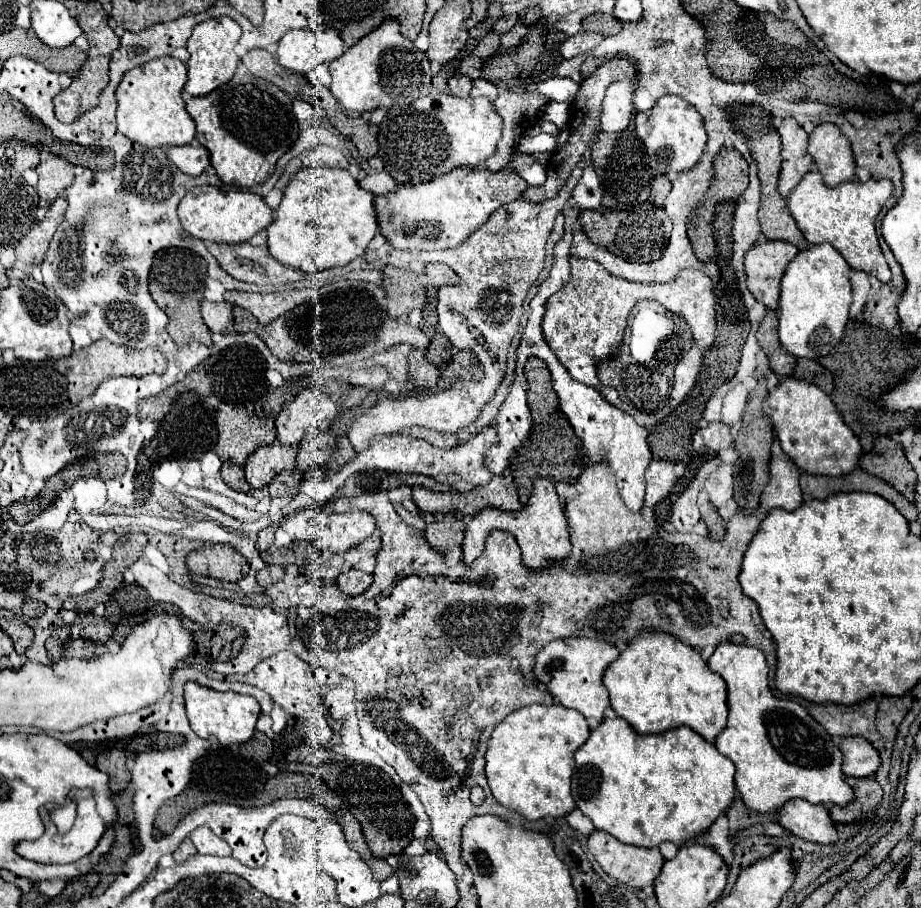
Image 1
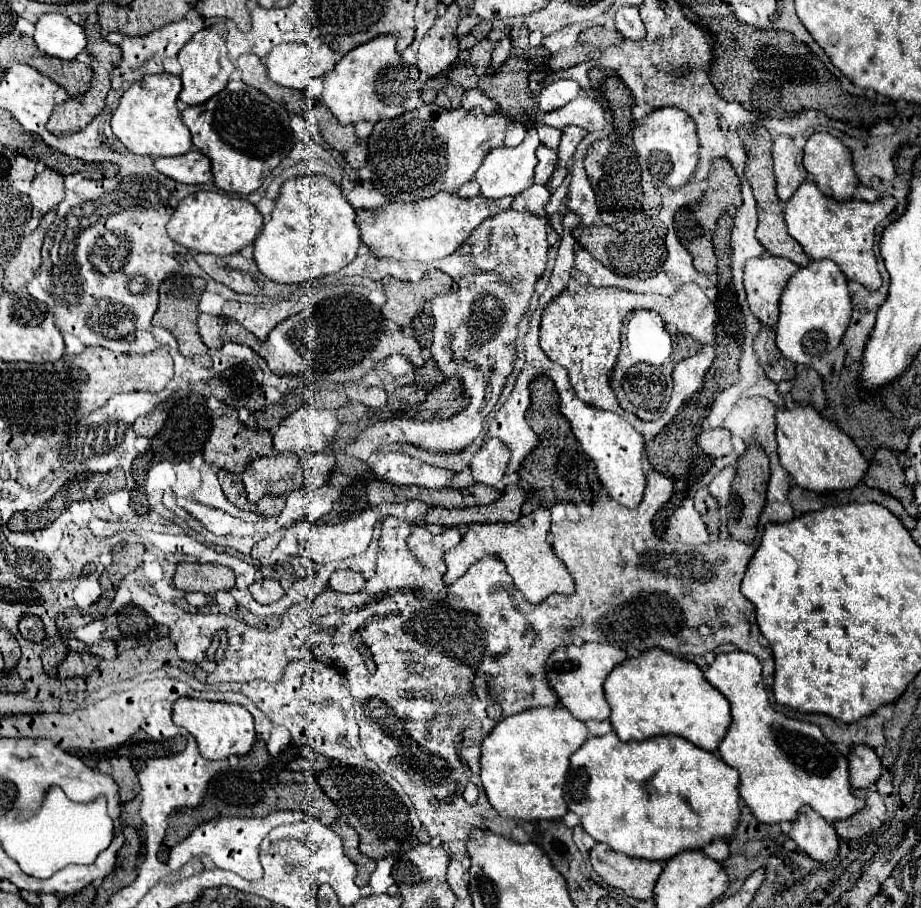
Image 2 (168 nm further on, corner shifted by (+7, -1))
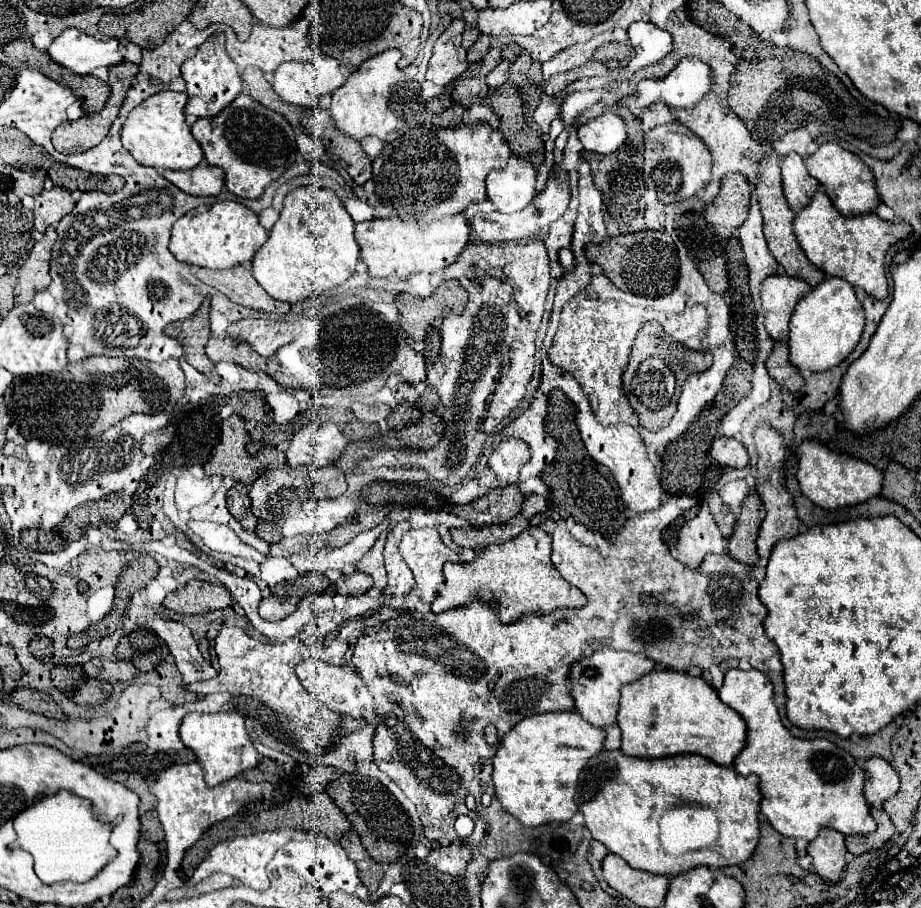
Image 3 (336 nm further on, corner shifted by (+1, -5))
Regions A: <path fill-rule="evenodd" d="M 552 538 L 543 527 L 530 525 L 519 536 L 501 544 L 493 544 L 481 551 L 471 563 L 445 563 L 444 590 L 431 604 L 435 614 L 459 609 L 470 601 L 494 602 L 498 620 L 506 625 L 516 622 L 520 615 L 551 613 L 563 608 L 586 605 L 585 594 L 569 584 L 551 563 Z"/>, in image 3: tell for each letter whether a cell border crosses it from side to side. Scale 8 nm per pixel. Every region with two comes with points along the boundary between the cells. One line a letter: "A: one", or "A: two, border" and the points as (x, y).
A: one

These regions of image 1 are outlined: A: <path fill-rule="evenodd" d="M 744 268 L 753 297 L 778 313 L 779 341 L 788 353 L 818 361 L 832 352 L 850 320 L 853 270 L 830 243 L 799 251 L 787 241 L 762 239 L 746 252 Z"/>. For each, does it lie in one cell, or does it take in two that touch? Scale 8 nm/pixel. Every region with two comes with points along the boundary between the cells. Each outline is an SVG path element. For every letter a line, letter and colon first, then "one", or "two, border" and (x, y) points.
A: two, border (799, 251), (788, 263), (780, 279), (778, 312)

